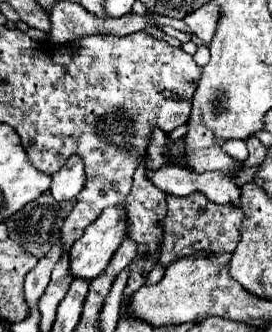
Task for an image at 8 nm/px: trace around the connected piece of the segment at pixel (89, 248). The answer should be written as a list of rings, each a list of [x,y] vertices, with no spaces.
[[[122,207],[104,209],[102,215],[90,223],[84,229],[84,235],[72,245],[70,273],[82,279],[98,277],[126,237],[126,213],[122,213]]]

